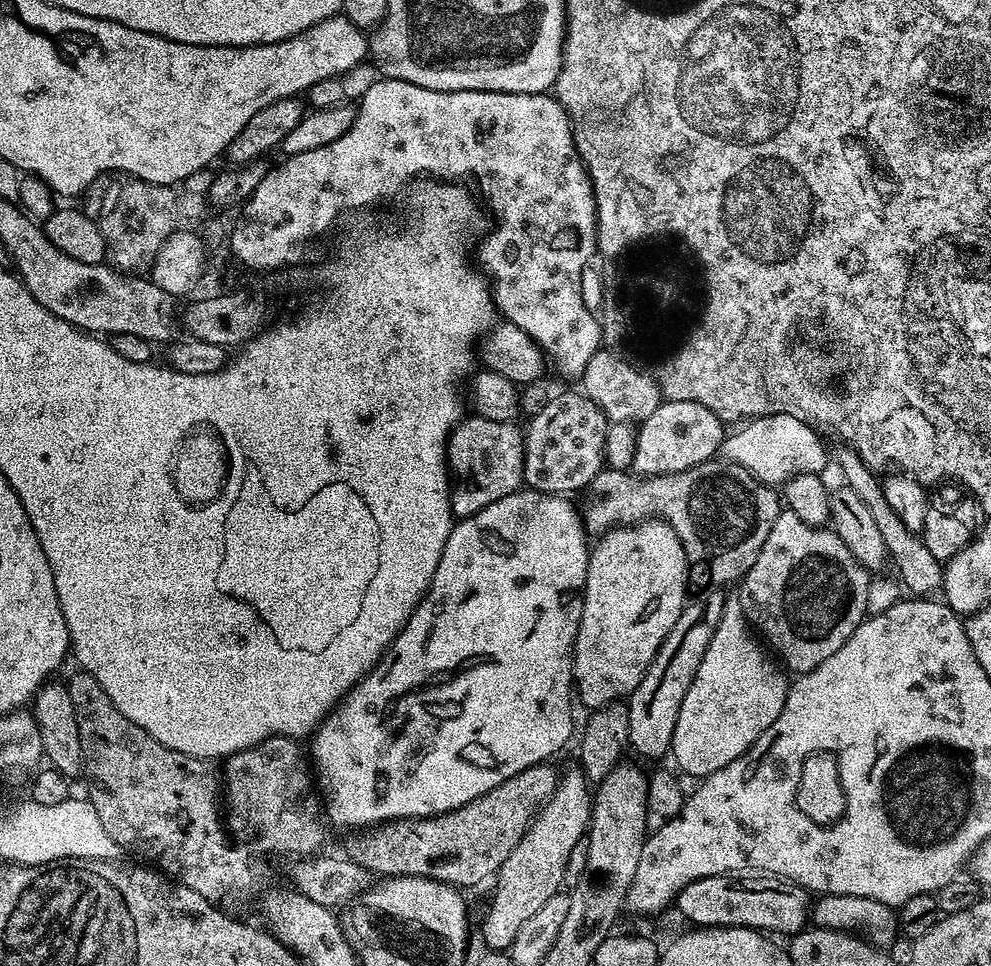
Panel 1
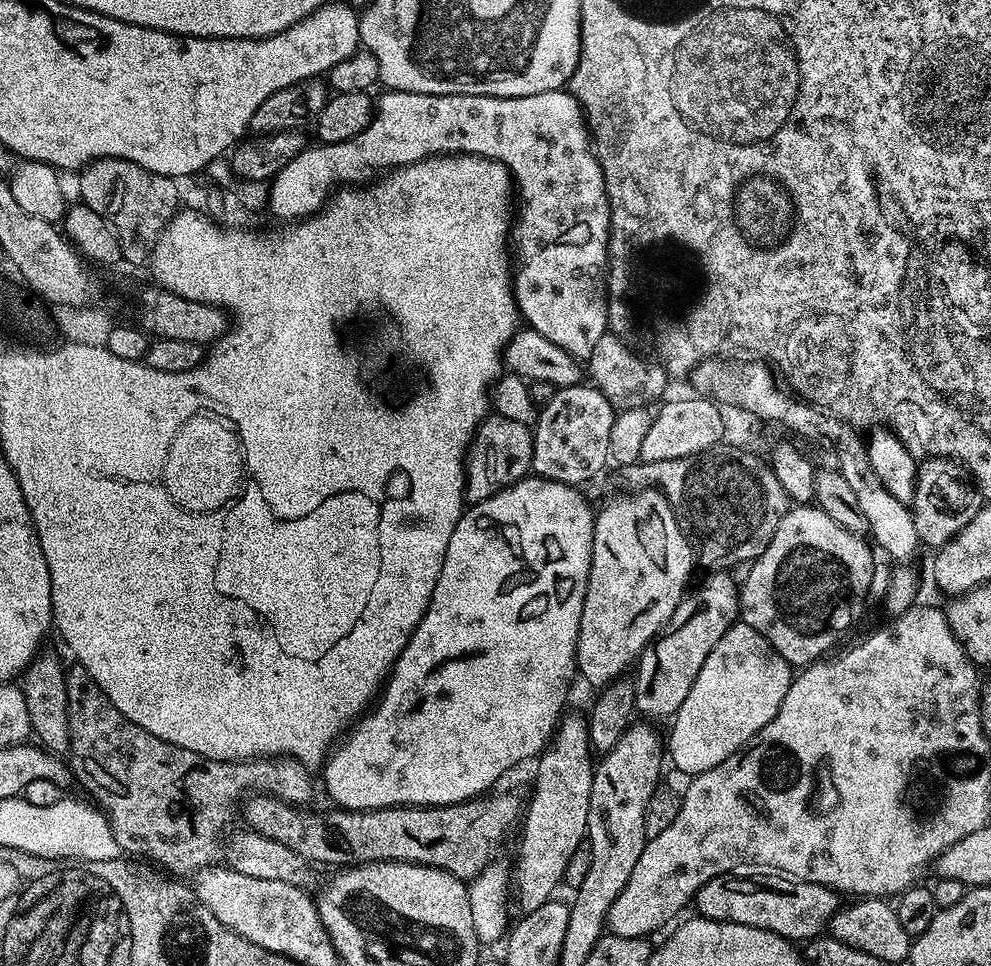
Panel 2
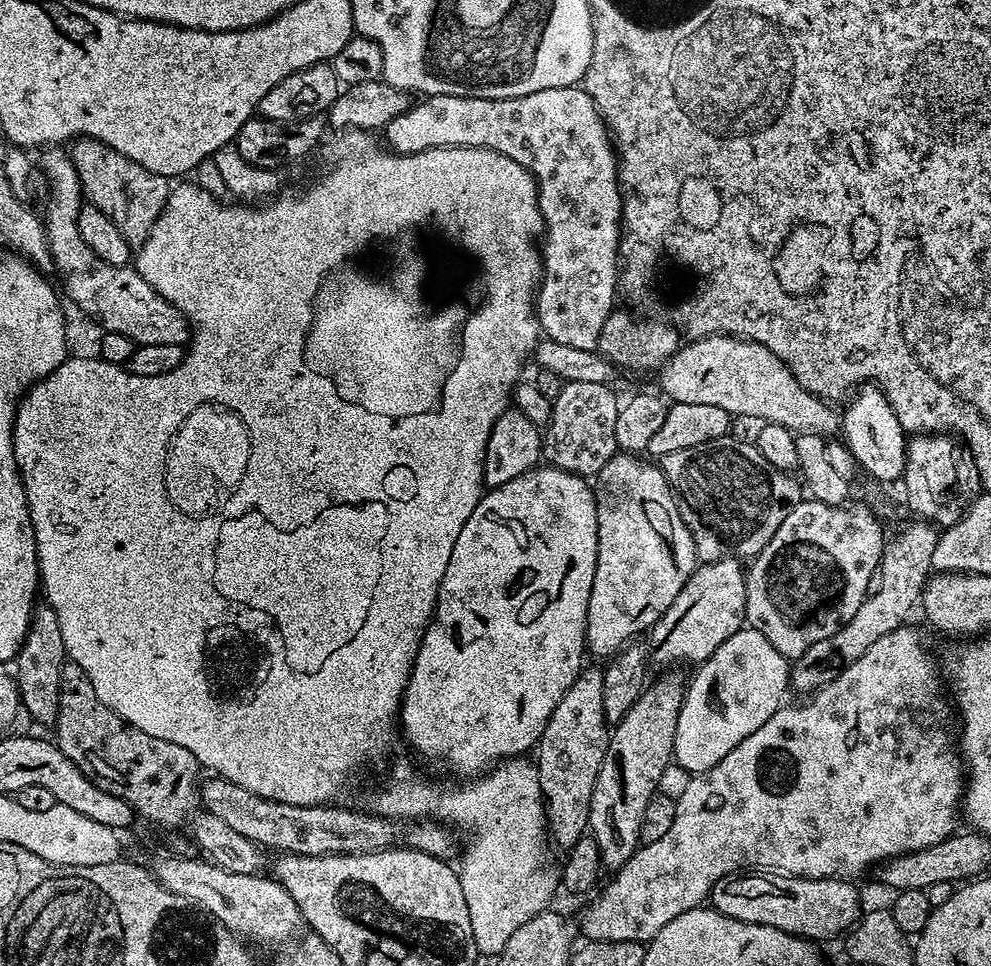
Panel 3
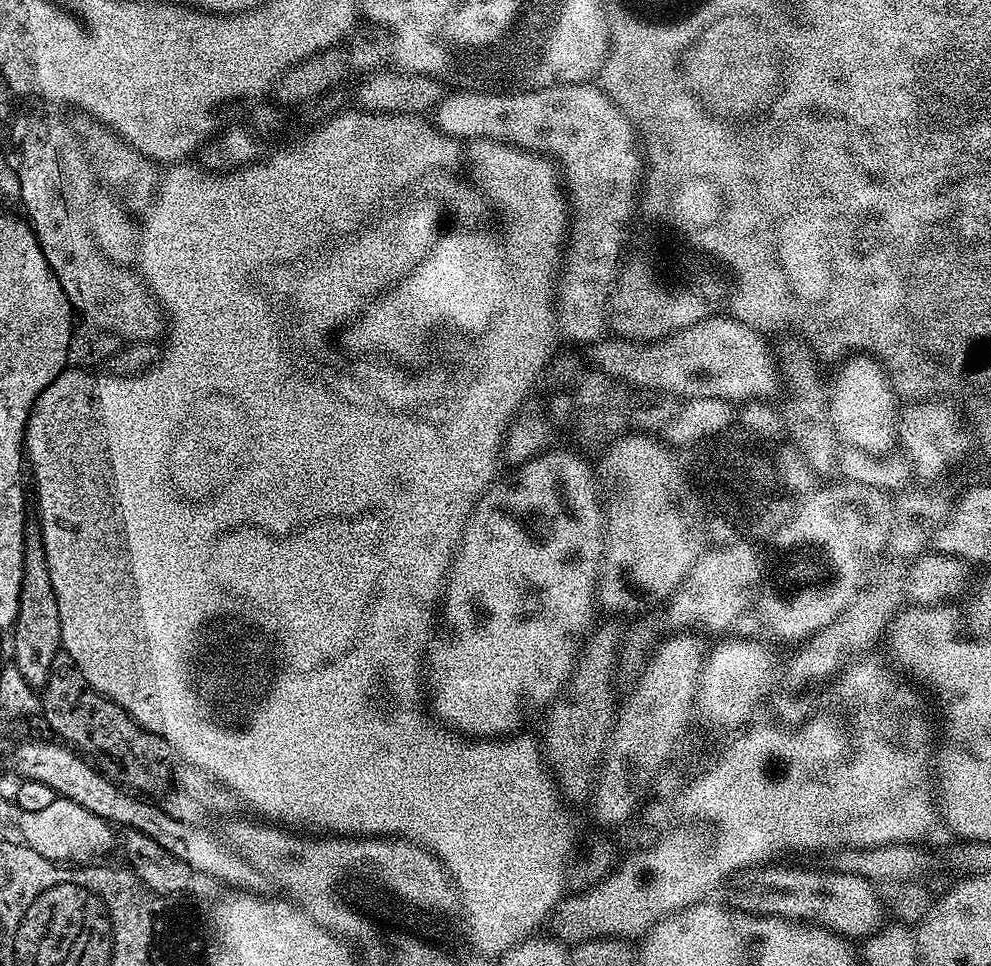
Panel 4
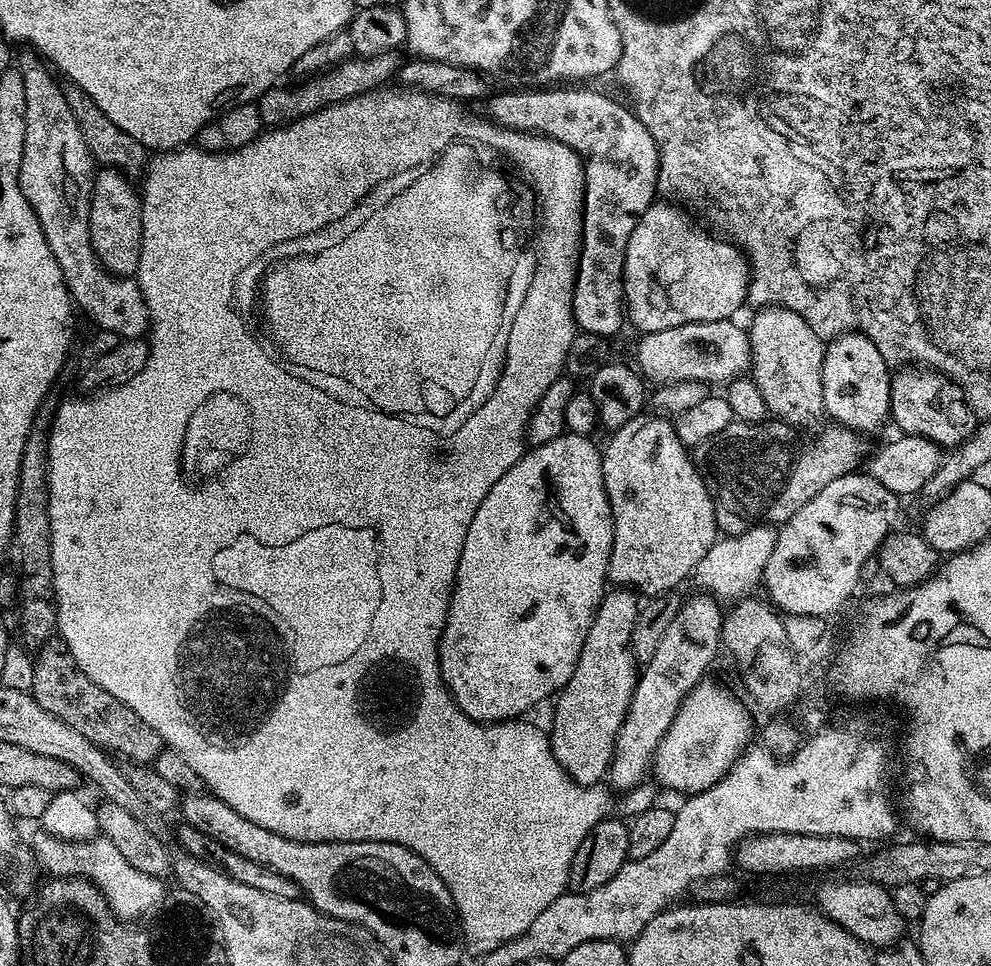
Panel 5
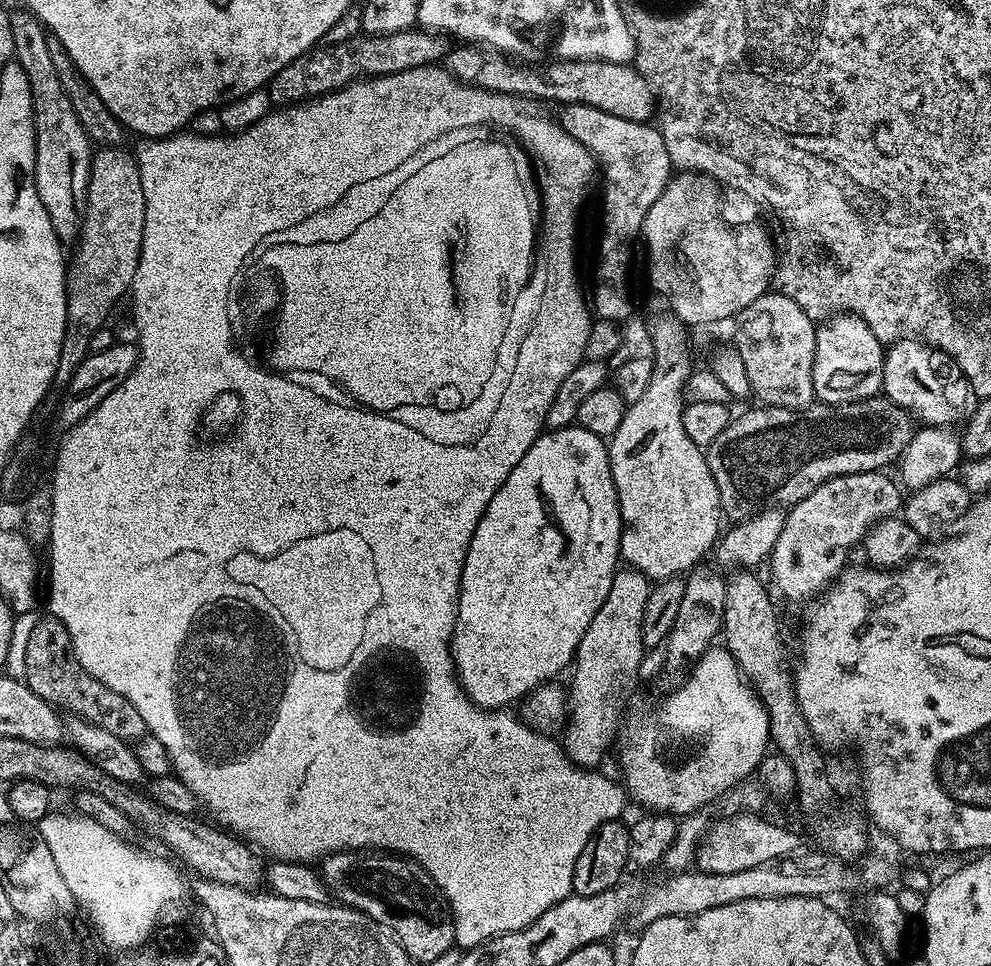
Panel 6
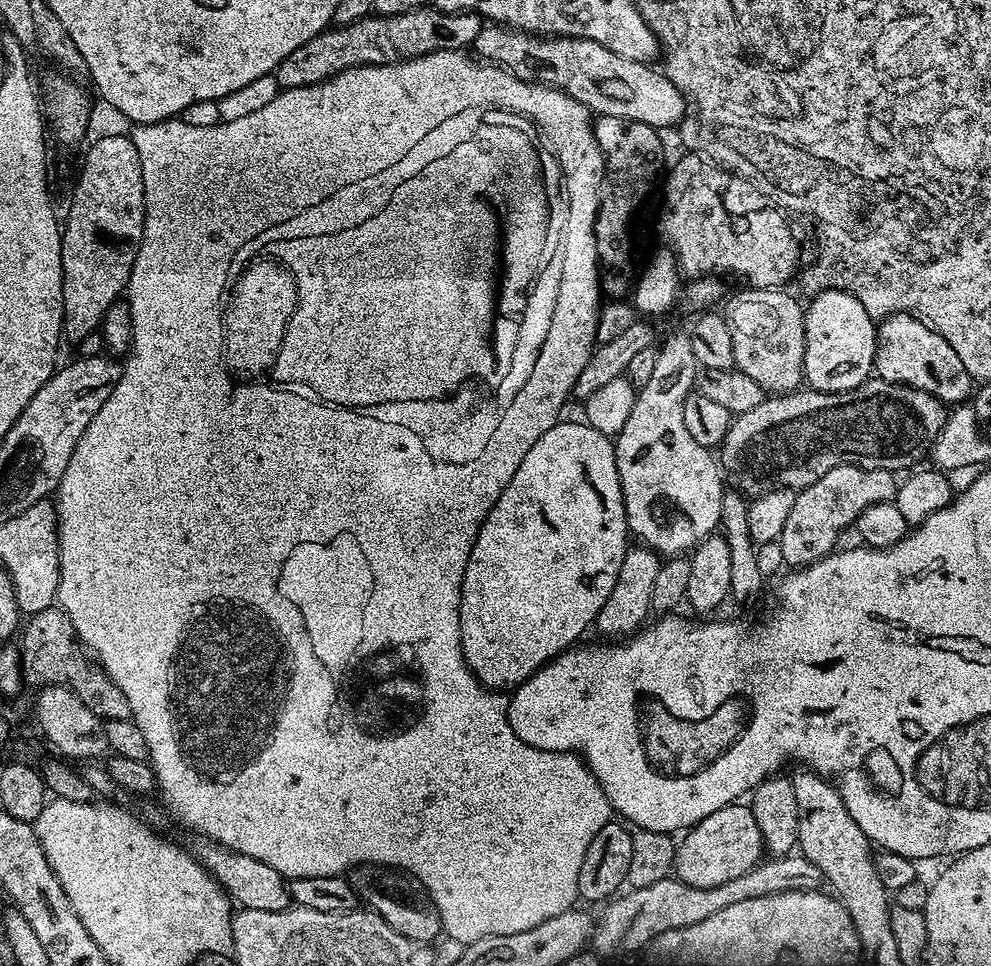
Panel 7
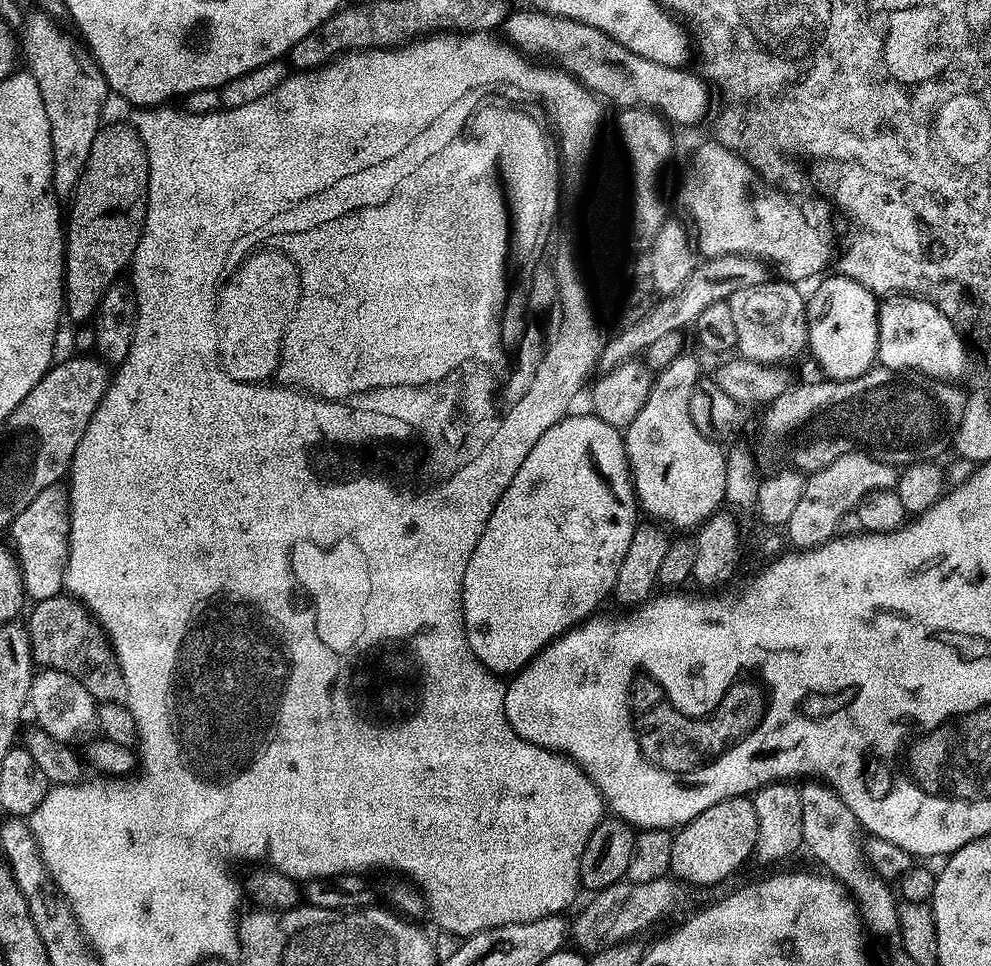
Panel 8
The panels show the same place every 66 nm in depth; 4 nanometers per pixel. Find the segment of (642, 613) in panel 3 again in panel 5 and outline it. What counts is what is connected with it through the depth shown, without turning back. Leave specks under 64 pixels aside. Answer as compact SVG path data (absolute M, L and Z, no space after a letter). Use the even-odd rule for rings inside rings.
M639 414L633 417L632 420L626 421L621 428L613 431L608 437L610 437L608 445L603 445L600 458L602 462L602 482L606 490L606 498L610 502L612 529L614 530L612 549L610 550L610 562L608 563L608 579L613 585L631 586L640 594L645 592L643 595L648 598L658 596L662 592L671 592L679 589L679 584L687 576L689 579L695 573L698 562L702 562L706 550L710 550L710 546L716 543L718 539L716 515L714 514L714 505L712 505L708 487L705 486L704 479L700 476L700 473L696 471L696 466L689 449L678 438L675 423L671 419L665 418L660 414Z

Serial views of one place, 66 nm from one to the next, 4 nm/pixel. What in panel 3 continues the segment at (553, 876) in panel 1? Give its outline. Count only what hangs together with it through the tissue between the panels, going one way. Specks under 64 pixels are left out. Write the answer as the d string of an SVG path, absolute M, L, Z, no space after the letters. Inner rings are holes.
M585 667L578 679L562 694L562 702L554 706L554 714L546 722L540 735L540 743L534 749L534 763L538 770L540 788L544 791L544 814L548 817L548 834L553 845L567 850L578 842L589 831L590 798L594 794L594 782L598 778L598 770L602 766L602 758L606 758L610 725L604 719L602 710L602 678L603 671L599 667Z

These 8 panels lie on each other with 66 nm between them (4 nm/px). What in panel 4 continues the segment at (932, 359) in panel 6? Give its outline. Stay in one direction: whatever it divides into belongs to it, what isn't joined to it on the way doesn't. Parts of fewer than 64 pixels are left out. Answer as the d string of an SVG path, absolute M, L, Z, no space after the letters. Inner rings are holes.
M925 398L907 405L909 408L899 413L896 421L896 435L899 447L906 457L915 479L920 482L936 482L943 472L951 470L968 456L972 444L974 448L974 432L963 411L958 410L955 403L944 398Z

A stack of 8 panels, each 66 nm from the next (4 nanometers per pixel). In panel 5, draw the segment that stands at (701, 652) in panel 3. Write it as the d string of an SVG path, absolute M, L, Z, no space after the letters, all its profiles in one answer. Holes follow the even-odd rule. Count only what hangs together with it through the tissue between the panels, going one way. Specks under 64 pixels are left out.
M755 524L737 536L724 536L706 550L702 562L698 562L694 573L697 589L711 594L717 601L735 602L751 593L752 587L759 585L764 579L766 562L770 562L770 554L774 554L777 529L770 524Z

